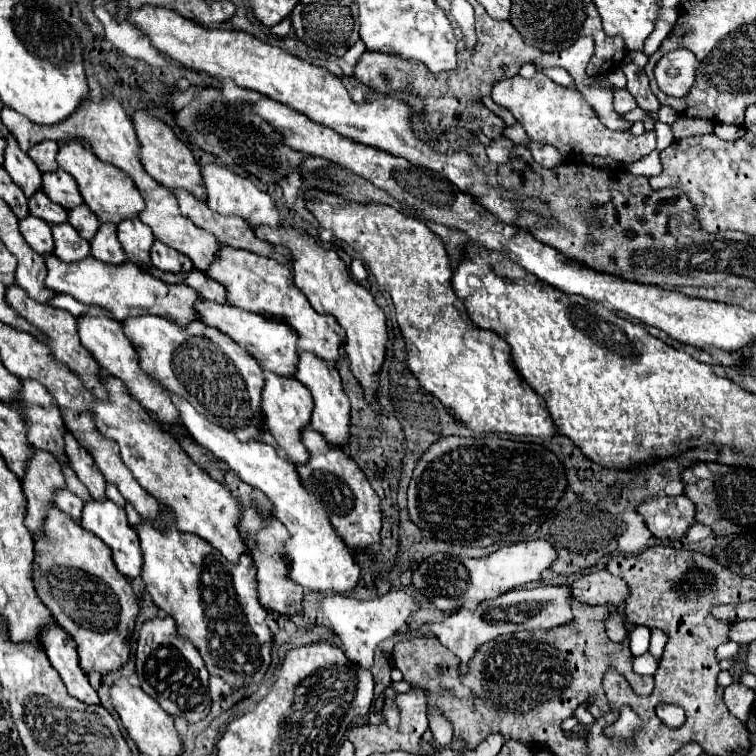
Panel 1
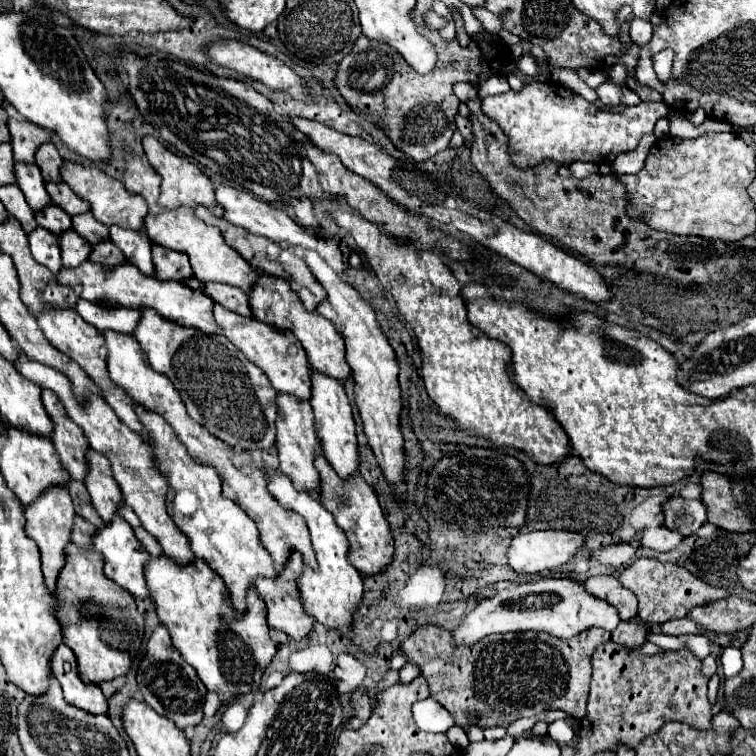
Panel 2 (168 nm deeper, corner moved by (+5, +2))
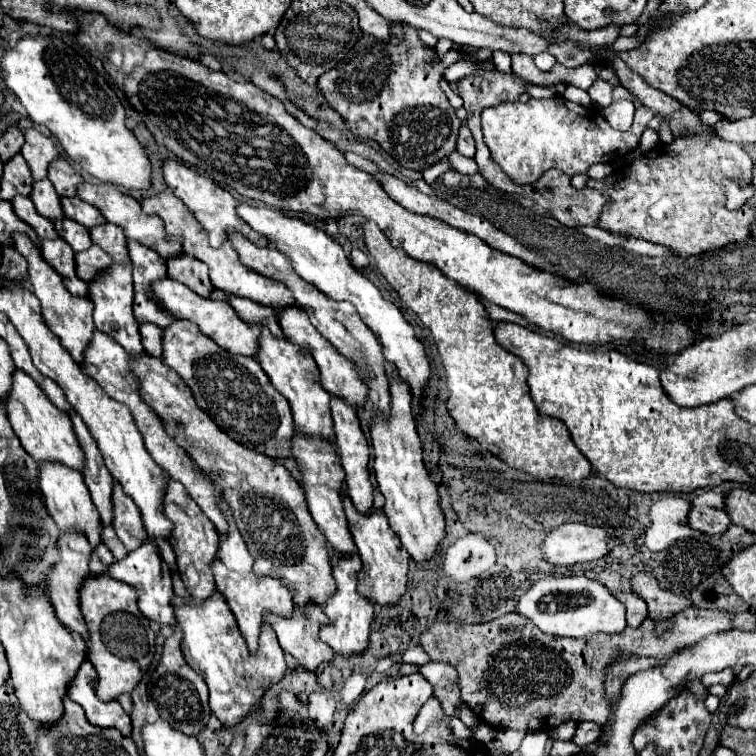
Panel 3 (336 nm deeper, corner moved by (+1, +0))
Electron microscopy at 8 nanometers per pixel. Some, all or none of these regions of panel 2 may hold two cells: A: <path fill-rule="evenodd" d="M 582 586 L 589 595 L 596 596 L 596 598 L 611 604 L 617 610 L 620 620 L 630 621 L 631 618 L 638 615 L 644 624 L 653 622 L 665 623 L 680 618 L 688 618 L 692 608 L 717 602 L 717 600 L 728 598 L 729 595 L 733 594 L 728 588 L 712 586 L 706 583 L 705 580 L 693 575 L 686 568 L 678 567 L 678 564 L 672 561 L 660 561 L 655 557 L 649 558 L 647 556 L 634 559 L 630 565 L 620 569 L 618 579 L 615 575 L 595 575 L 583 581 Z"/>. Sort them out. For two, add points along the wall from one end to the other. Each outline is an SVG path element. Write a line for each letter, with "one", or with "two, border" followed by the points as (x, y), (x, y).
A: two, border (618, 578), (618, 581), (636, 598), (637, 614)

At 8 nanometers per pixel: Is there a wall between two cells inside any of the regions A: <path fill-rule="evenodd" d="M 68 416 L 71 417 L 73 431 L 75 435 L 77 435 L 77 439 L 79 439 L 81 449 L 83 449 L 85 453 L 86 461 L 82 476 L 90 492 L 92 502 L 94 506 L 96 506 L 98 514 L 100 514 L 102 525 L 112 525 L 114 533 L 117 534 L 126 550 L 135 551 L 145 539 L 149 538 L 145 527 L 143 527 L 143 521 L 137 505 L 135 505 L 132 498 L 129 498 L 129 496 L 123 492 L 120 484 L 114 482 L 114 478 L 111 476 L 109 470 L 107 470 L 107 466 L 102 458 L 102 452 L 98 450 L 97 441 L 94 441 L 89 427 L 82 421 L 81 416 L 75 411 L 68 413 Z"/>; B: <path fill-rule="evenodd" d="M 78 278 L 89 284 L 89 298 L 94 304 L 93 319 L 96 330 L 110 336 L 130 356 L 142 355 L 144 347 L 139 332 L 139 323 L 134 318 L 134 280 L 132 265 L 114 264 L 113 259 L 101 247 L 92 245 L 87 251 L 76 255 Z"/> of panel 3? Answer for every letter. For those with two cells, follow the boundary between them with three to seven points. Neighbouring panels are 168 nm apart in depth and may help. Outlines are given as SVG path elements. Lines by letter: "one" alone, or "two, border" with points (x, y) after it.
A: two, border (114, 482), (111, 495), (112, 524)
B: two, border (114, 265), (108, 267), (98, 276), (87, 282)

